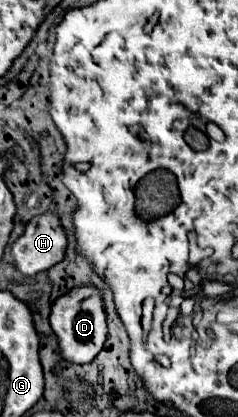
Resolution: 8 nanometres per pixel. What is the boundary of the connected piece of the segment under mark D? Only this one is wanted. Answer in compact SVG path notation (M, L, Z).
M79 286L59 296L51 308L51 328L59 338L61 356L75 364L91 362L107 340L107 312L103 294L95 286Z

